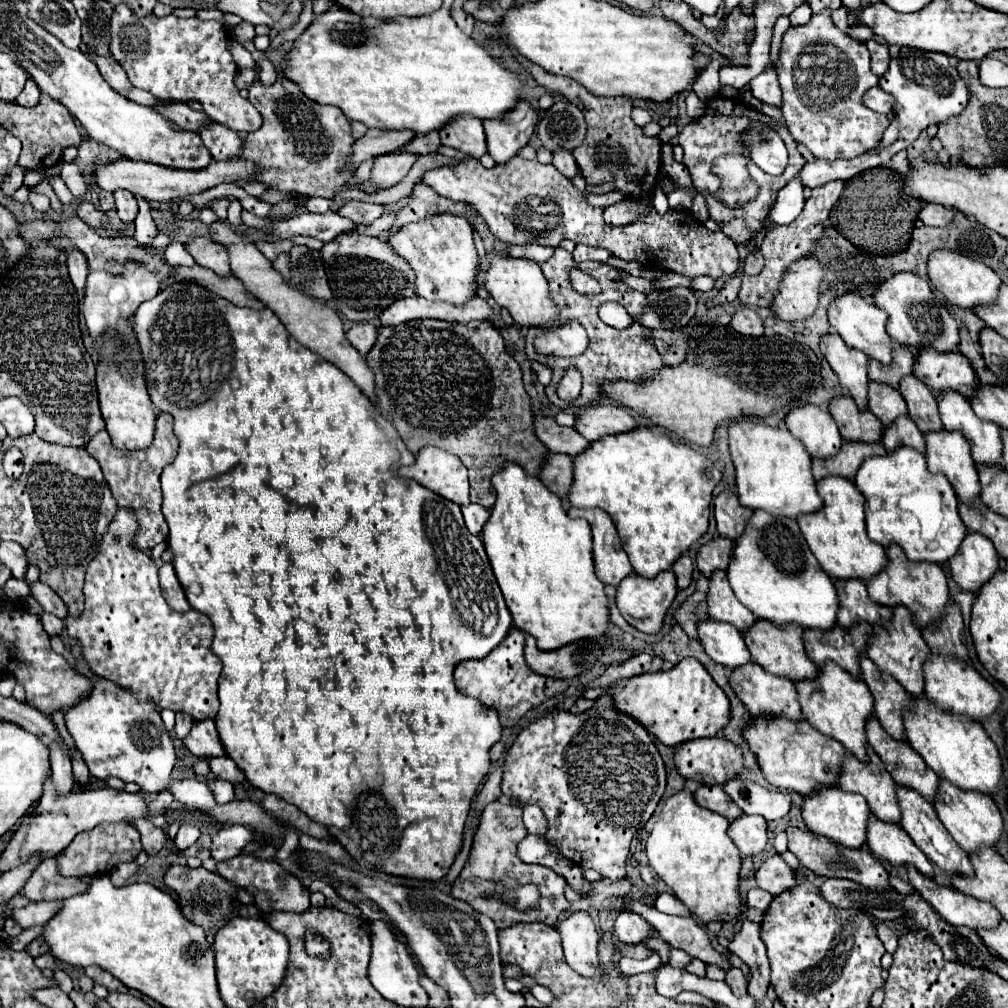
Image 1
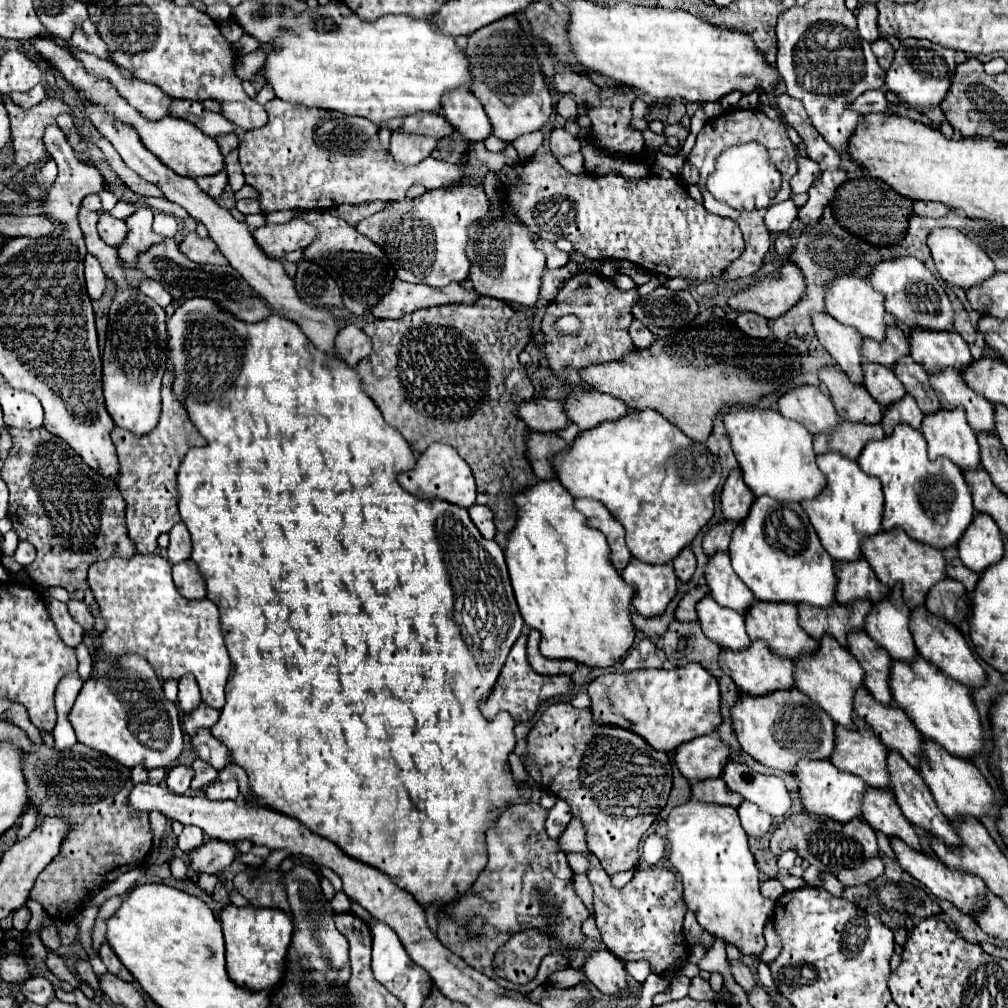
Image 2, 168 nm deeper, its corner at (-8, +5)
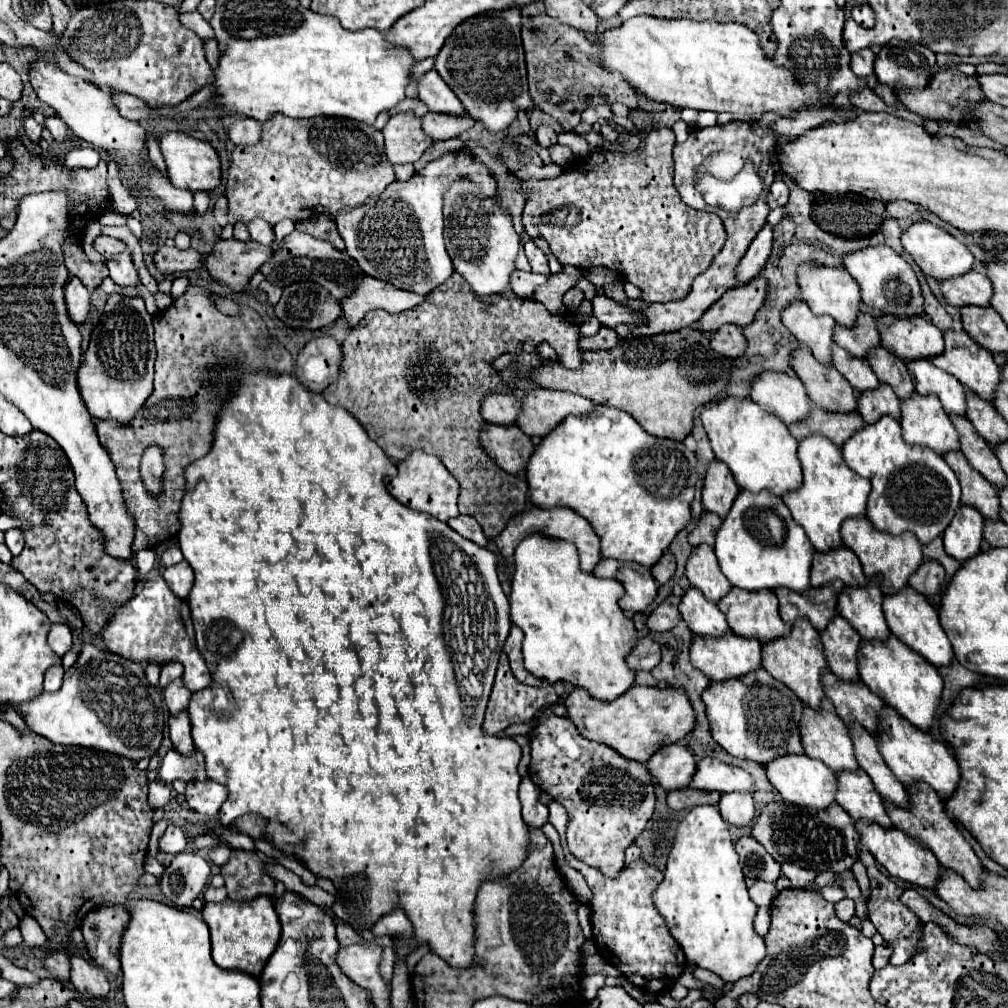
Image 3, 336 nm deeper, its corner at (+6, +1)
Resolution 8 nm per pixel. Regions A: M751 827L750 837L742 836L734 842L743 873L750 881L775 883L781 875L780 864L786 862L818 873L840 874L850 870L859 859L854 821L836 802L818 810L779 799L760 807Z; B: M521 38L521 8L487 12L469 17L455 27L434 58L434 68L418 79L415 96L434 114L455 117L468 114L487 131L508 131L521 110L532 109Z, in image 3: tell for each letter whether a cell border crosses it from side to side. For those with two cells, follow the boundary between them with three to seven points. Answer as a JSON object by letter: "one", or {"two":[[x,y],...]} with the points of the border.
{"A":{"two":[[750,836],[764,849],[779,864]]},"B":{"two":[[435,67],[441,79],[463,106],[465,113]]}}

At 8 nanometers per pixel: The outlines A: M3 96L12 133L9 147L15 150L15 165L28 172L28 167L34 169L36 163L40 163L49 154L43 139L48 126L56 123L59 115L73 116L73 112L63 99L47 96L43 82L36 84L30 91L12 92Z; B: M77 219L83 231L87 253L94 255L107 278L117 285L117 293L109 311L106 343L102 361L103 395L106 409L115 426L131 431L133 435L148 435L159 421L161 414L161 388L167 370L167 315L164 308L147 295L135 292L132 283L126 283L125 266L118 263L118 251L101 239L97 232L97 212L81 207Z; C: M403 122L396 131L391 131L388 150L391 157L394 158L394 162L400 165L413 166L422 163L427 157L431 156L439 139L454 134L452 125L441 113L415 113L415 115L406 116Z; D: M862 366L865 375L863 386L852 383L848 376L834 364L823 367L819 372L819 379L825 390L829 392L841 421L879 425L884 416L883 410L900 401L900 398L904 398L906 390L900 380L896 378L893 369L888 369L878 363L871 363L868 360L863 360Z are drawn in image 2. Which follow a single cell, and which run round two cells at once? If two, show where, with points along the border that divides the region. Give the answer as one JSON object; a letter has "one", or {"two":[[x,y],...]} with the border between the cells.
{"A":{"two":[[9,94],[17,104],[26,107],[33,106],[47,97]]},"B":"one","C":{"two":[[396,130],[402,131],[405,134],[433,136],[438,139]]},"D":{"two":[[864,386],[867,392],[884,408]]}}

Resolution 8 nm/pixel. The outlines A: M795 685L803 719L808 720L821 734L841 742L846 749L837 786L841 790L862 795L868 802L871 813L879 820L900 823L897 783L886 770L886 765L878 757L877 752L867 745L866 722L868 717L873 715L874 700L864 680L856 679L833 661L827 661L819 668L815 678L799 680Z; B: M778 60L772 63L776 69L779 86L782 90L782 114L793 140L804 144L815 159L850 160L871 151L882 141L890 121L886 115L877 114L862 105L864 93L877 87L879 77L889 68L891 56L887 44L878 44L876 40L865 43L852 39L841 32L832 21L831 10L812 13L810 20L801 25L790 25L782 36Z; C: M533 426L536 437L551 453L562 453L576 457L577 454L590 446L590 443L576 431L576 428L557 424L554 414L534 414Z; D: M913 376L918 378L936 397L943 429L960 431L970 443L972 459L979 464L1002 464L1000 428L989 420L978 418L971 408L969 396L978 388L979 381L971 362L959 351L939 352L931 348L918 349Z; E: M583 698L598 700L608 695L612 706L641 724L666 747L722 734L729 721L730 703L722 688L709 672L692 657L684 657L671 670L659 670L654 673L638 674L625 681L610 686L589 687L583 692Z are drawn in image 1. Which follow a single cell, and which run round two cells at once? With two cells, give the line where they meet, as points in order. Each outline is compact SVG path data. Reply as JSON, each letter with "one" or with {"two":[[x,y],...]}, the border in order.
{"A":{"two":[[867,745],[867,759],[865,761],[846,751]]},"B":{"two":[[865,43],[870,56],[870,69],[878,77]]},"C":"one","D":{"two":[[934,394],[945,390],[954,390],[968,397]]},"E":"one"}

